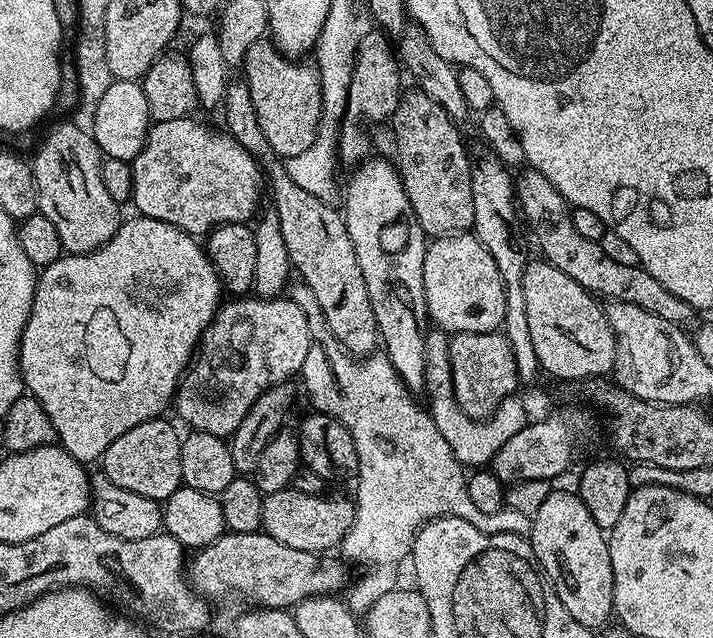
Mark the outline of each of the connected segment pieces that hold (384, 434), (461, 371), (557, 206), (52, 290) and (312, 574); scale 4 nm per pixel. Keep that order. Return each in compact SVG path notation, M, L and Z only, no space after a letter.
M327 342L328 344L317 343L306 354L306 362L300 367L299 375L304 376L304 388L308 391L308 396L312 399L312 408L317 413L327 413L333 416L338 422L342 424L350 432L350 438L354 440L354 447L358 454L358 468L354 477L354 484L356 484L356 496L354 495L354 503L356 505L356 517L352 523L352 529L344 536L344 543L342 545L343 559L347 561L349 565L361 564L368 573L365 576L360 576L354 583L347 589L348 596L346 595L346 603L353 612L357 614L365 614L370 610L378 598L382 597L382 594L386 594L397 587L398 581L396 581L396 564L400 564L409 559L410 549L412 547L412 540L416 536L416 533L424 527L425 524L429 524L431 520L437 520L443 516L453 516L454 518L462 518L466 522L470 522L479 532L489 532L490 534L514 534L515 536L523 536L525 538L531 537L532 534L532 518L526 514L522 514L518 510L508 508L506 514L497 514L494 516L487 516L482 514L482 510L477 510L474 506L474 502L470 502L470 494L468 493L468 482L466 479L466 472L462 465L458 462L458 458L454 458L454 450L450 450L449 444L446 443L446 438L442 438L442 433L438 431L438 426L434 426L434 418L432 413L428 411L427 407L423 403L420 404L414 393L404 385L402 378L398 374L398 370L394 370L394 366L389 362L387 355L373 354L363 358L357 358L355 356L348 355L339 344L335 342Z
M503 331L457 332L449 339L448 357L452 383L456 385L456 401L469 416L491 416L506 397L517 391L516 384L521 383L518 366L514 362L514 350Z
M525 167L519 175L514 180L518 211L527 231L528 228L532 231L532 236L540 247L539 255L549 264L558 266L558 270L574 278L578 286L582 286L593 296L603 298L605 301L617 300L642 306L642 310L650 310L650 314L658 314L658 318L666 318L666 322L674 322L678 325L683 325L684 320L694 316L694 310L690 305L682 302L682 298L670 294L670 290L666 290L666 286L662 286L662 282L658 282L658 278L654 278L644 268L621 266L619 262L606 258L598 240L582 238L582 234L574 230L572 208L568 200L562 198L558 190L554 190L554 182L550 182L546 174Z
M133 215L133 220L125 219L120 229L98 250L86 254L61 254L50 266L46 266L36 278L36 289L30 306L30 318L22 330L20 339L20 377L24 379L27 395L32 396L46 410L50 422L56 431L56 439L61 448L65 448L74 459L81 462L99 461L105 450L114 442L114 438L122 438L126 430L134 430L147 420L163 417L169 411L176 395L176 386L184 375L189 364L198 352L203 334L216 316L216 309L221 307L222 285L216 268L208 260L207 251L197 237L183 232L170 222L158 222L158 218Z
M263 530L250 534L225 531L224 535L219 536L213 544L199 549L193 556L196 557L193 560L191 557L186 575L191 587L209 602L220 600L223 596L241 596L242 599L249 600L247 603L252 606L292 610L297 604L309 600L311 596L336 596L339 588L343 589L349 583L347 572L349 569L343 559L331 560L333 557L328 554L318 558L314 552L293 550L290 546L282 546L278 538L270 538Z

